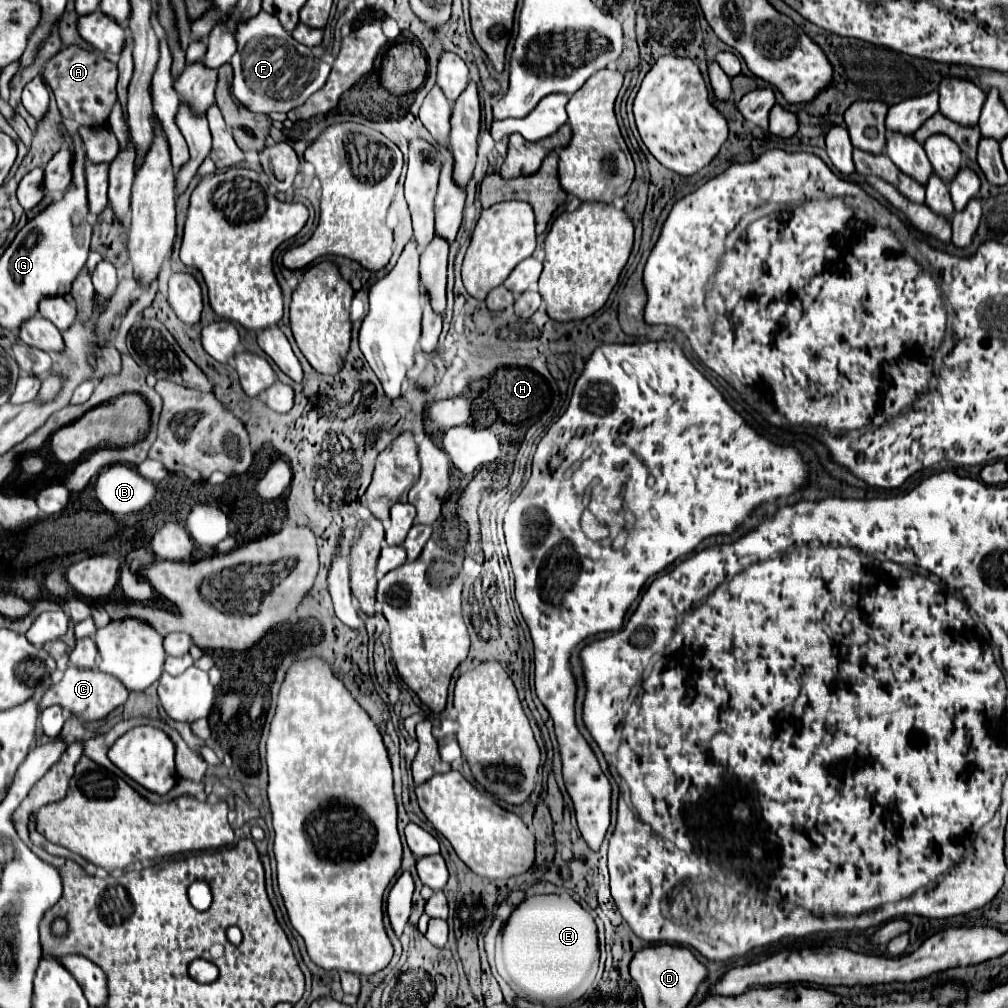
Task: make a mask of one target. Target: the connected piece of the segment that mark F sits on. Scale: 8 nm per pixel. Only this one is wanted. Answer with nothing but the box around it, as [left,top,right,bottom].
[230,11,330,113]

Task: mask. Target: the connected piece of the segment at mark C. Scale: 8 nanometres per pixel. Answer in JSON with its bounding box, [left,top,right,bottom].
[40,653,128,723]

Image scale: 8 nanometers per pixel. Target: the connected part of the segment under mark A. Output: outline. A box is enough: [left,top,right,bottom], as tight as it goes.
[42,45,118,127]

